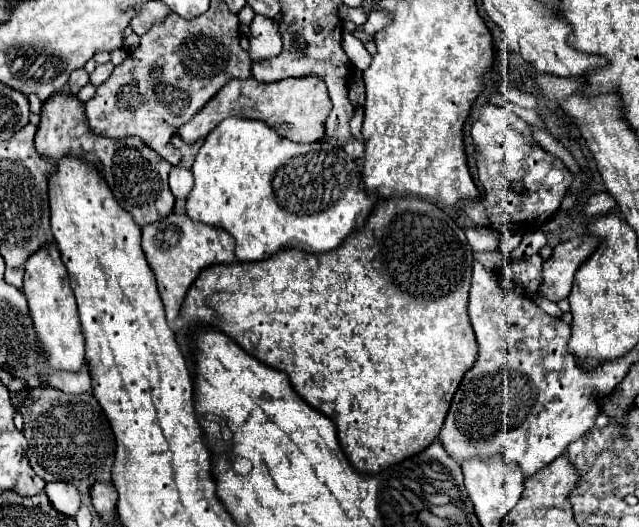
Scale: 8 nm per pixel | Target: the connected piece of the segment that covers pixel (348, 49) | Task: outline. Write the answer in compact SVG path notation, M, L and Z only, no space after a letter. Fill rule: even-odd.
M351 34L343 36L343 50L359 70L367 70L367 66L371 64L371 54L365 50L365 46L355 36Z

